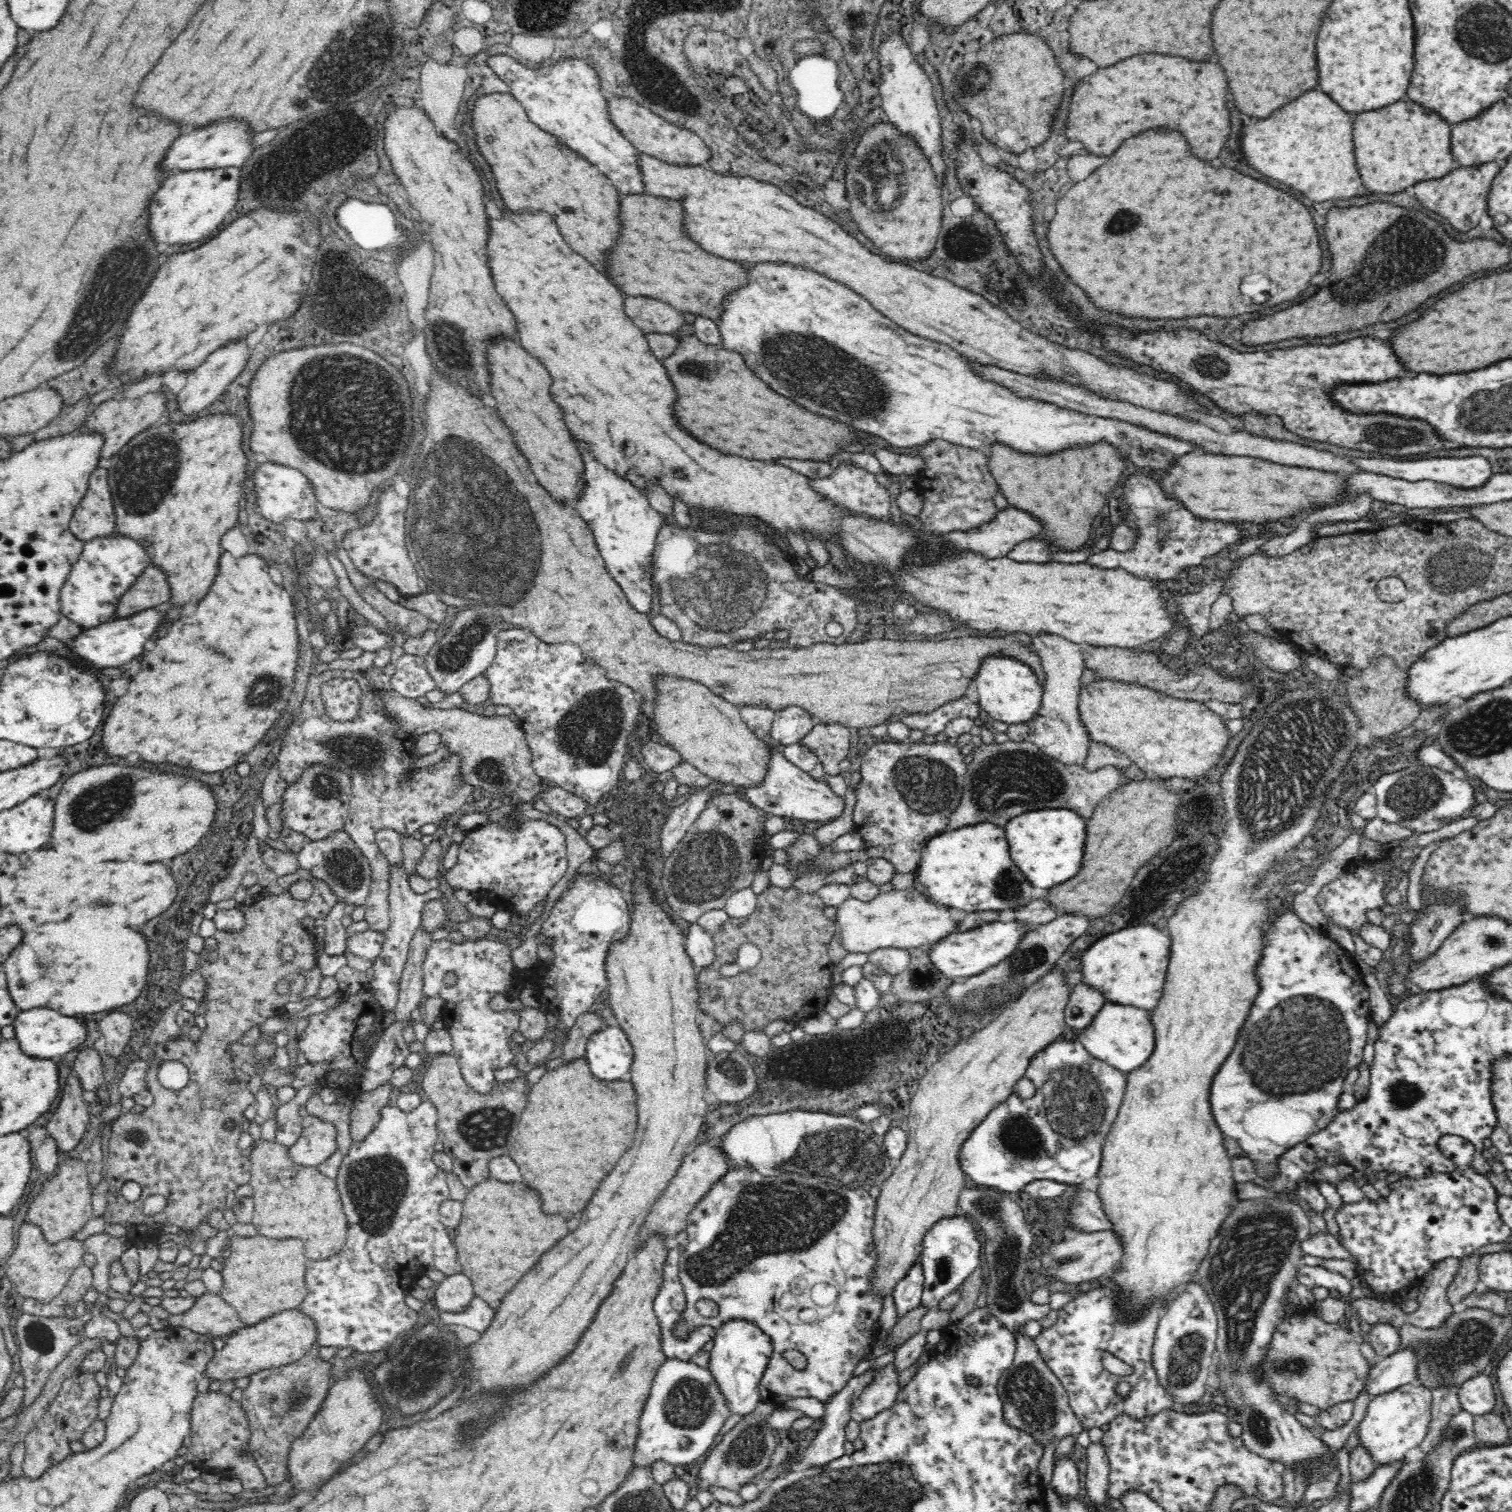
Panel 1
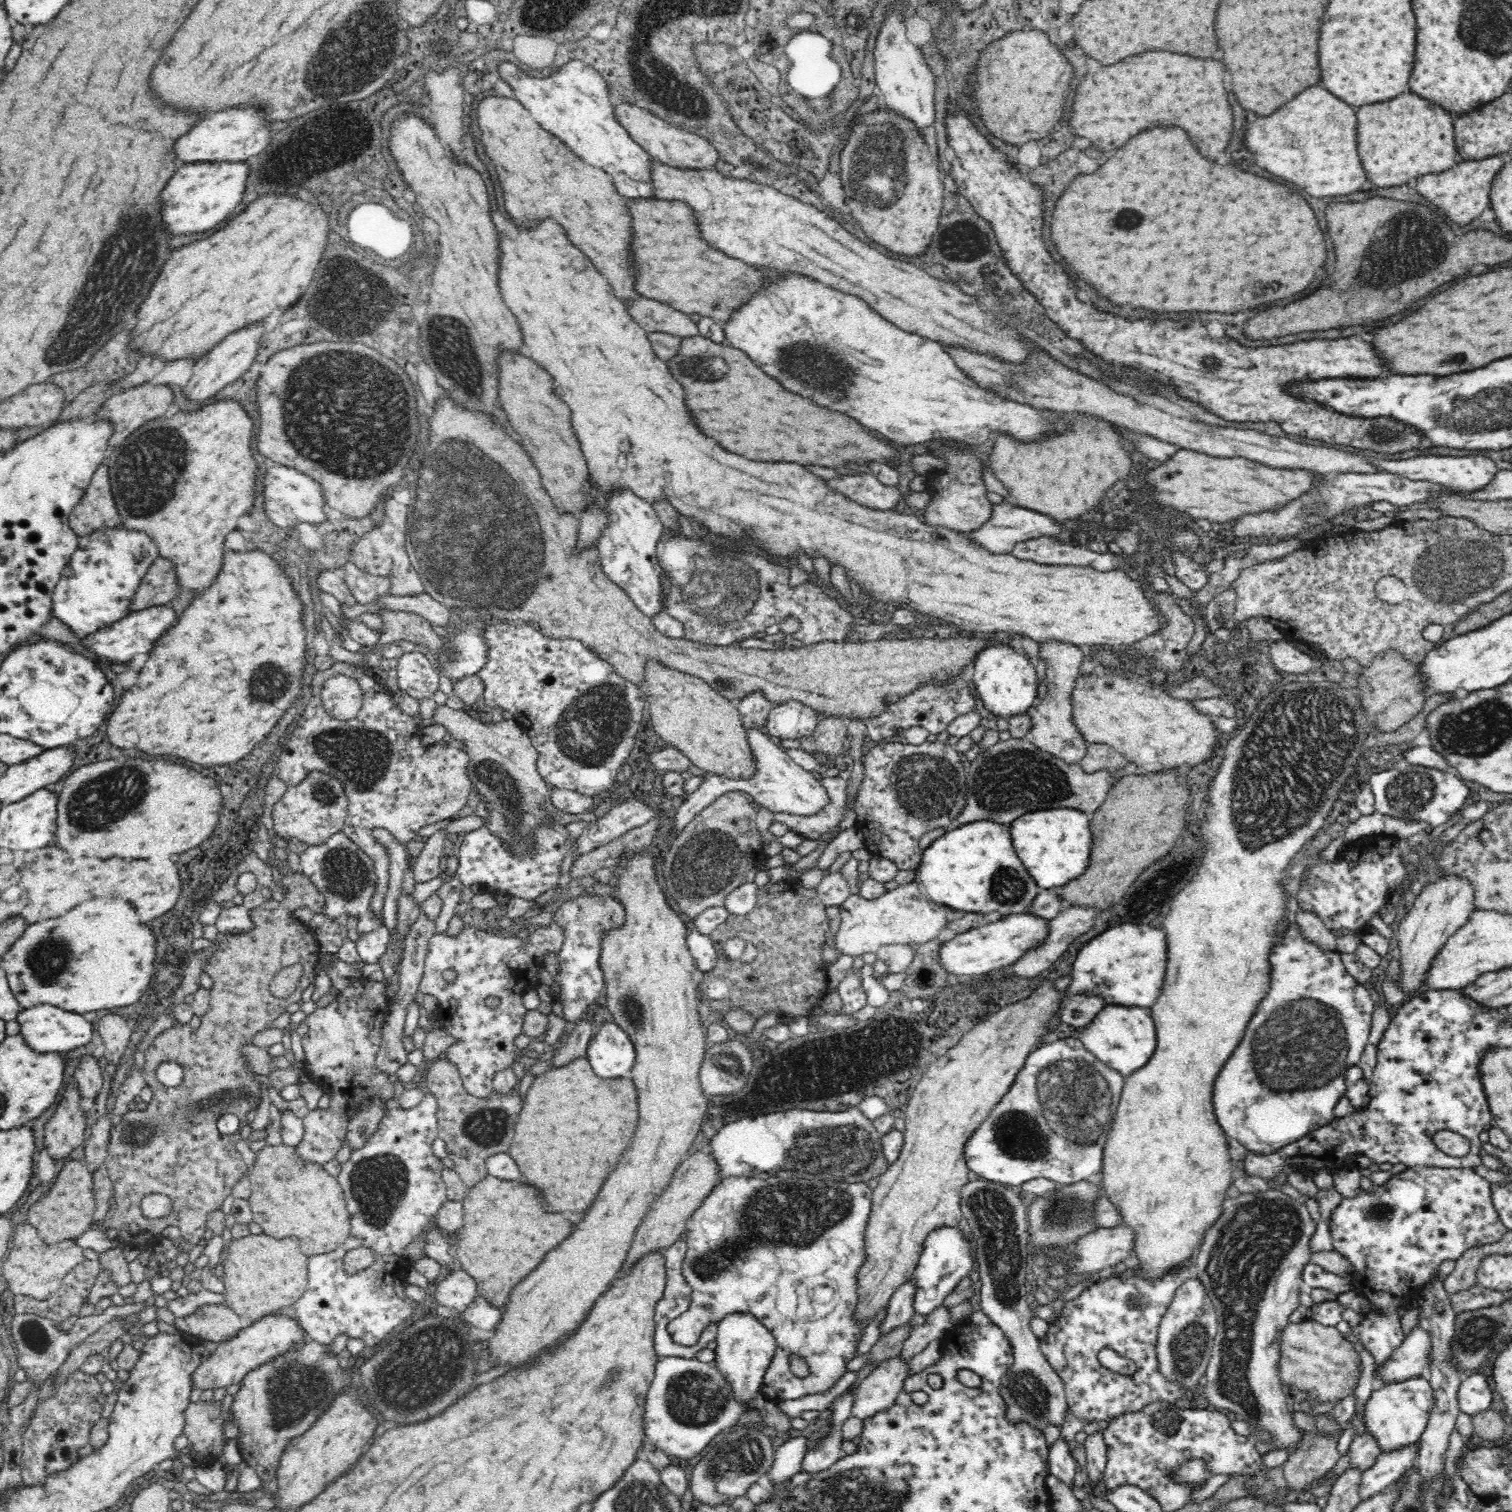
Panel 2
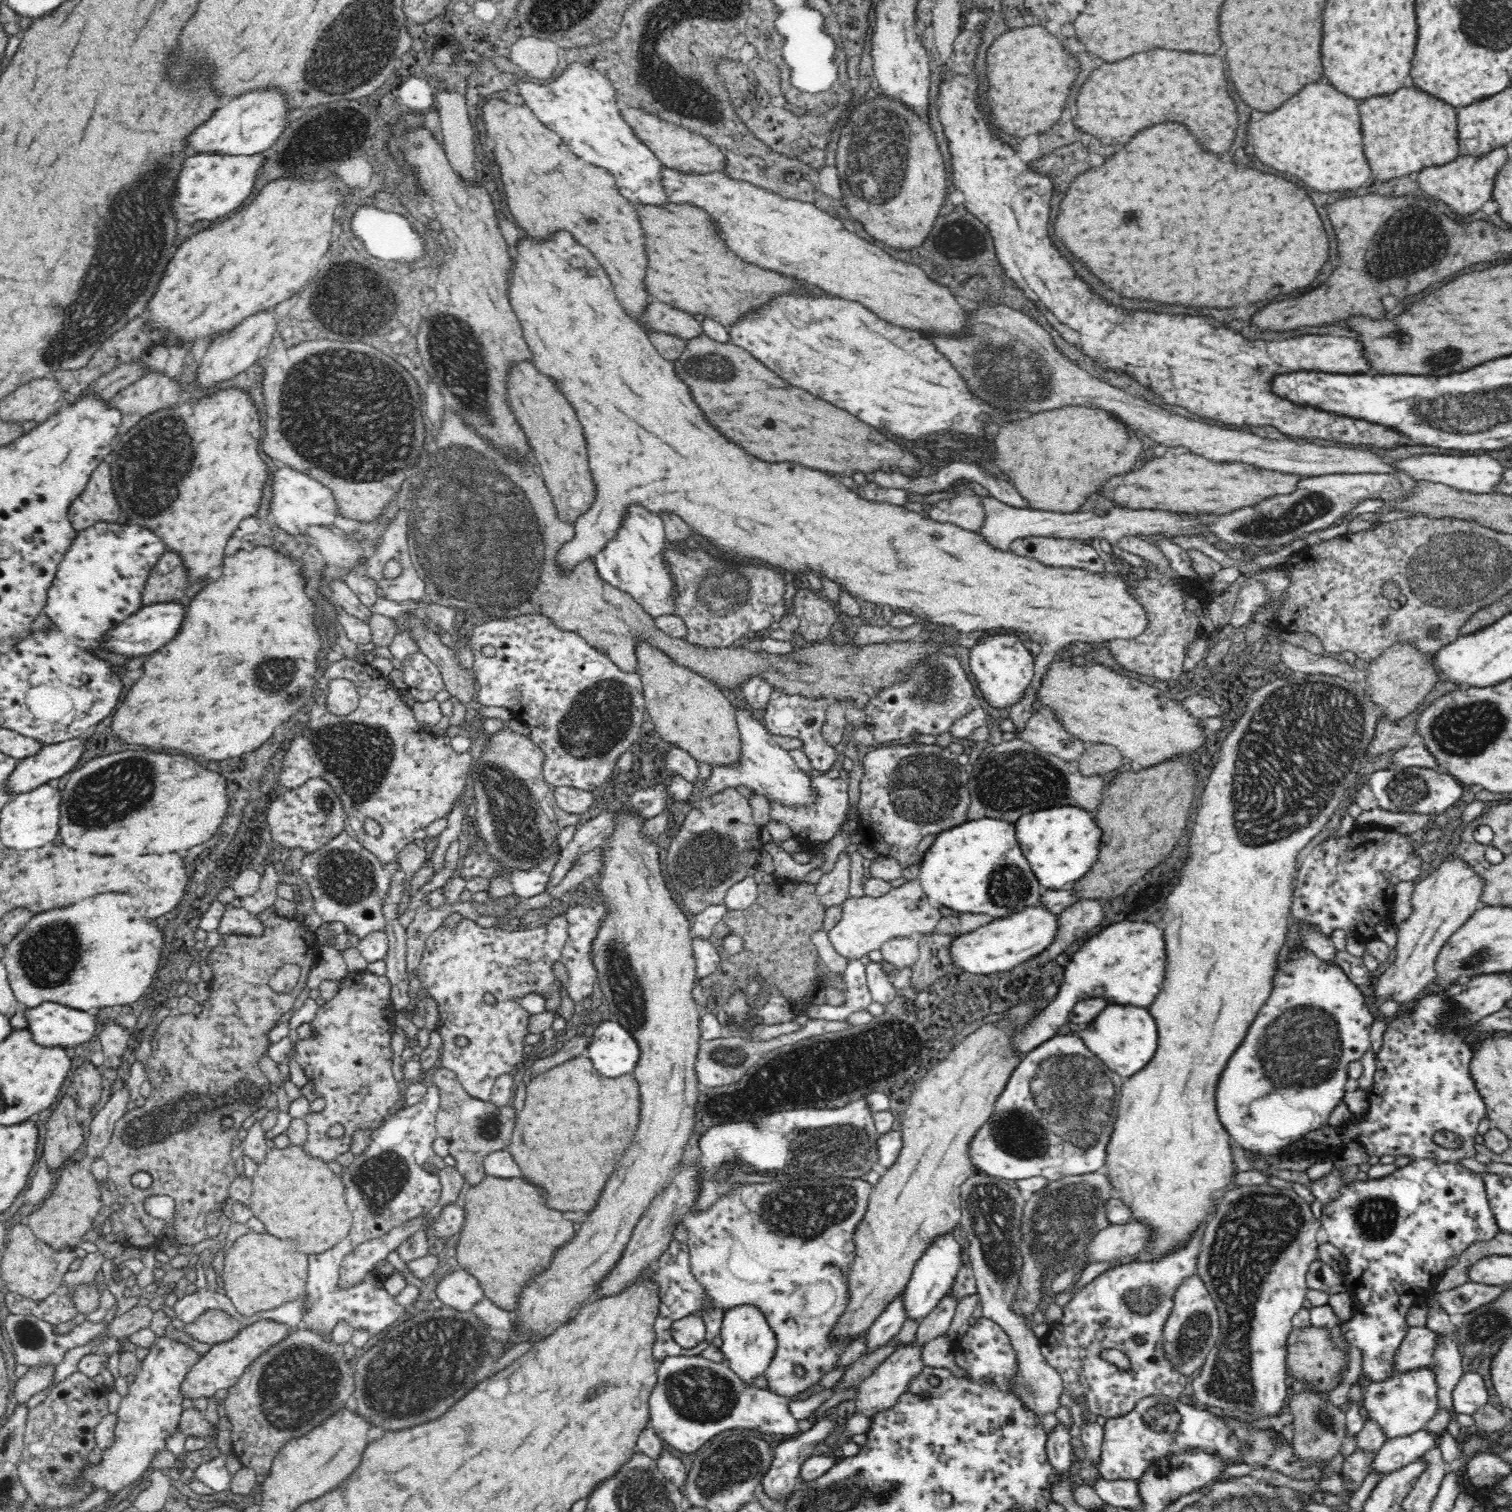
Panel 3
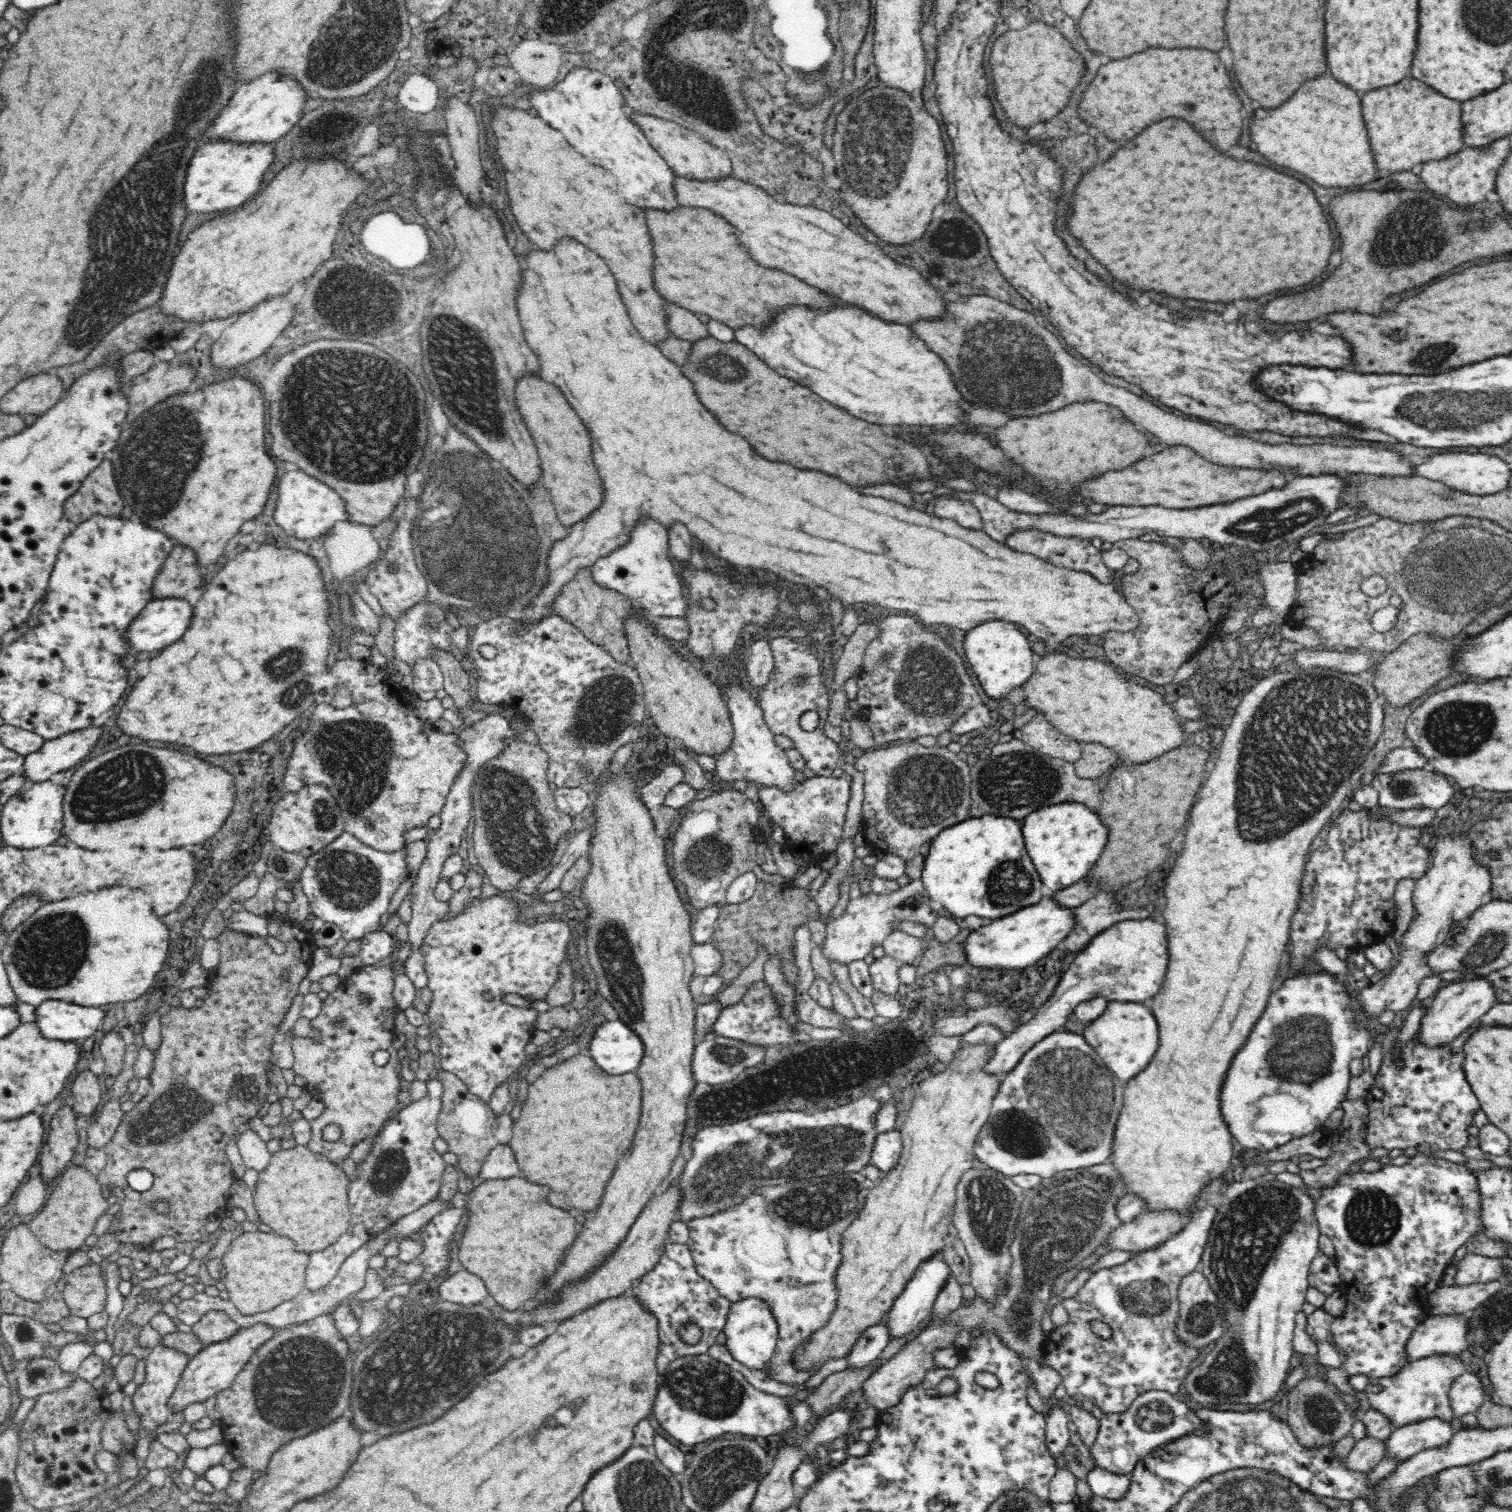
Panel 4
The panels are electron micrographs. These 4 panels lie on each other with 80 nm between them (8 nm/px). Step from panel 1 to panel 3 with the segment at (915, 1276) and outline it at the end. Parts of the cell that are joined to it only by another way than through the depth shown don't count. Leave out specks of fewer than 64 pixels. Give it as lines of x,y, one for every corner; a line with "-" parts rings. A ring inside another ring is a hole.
901,1293
892,1304
884,1309
884,1312
881,1312
881,1315
865,1332
864,1340
866,1342
864,1344
866,1344
867,1354
872,1354
874,1350
884,1348
900,1332
901,1326
906,1322
907,1316
905,1316
900,1297

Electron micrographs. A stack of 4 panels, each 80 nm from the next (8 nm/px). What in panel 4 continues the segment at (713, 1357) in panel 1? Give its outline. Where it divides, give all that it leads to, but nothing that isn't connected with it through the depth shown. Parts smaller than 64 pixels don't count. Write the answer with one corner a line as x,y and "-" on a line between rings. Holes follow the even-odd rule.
760,1297
743,1298
731,1303
722,1335
726,1348
739,1363
746,1364
748,1368
761,1369
771,1360
778,1343
778,1321
772,1305

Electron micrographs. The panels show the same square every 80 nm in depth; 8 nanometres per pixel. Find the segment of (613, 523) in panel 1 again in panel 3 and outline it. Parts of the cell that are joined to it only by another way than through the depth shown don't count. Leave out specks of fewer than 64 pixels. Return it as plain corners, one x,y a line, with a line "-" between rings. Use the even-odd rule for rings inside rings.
633,507
619,536
592,560
600,580
629,594
654,618
676,615
678,611
675,576
664,556
664,547
668,544
665,533
664,524
658,516
652,516
652,512
642,507

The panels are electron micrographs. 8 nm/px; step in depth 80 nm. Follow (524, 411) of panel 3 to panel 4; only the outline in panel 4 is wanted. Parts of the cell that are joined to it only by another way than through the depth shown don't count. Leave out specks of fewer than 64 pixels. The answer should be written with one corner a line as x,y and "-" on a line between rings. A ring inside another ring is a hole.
524,378
516,388
520,412
540,452
541,484
544,485
562,525
576,525
599,510
605,500
606,489
599,468
596,467
588,430
582,424
580,416
568,406
564,396
544,380

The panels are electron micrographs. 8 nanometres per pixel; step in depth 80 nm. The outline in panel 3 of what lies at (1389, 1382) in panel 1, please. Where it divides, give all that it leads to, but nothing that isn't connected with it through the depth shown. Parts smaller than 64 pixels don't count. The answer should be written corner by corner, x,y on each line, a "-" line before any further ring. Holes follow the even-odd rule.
1426,1325
1410,1327
1396,1352
1396,1372
1401,1373
1422,1365
1430,1365
1434,1352
1440,1346
1438,1343
1440,1337
1442,1337
1440,1331
1434,1331

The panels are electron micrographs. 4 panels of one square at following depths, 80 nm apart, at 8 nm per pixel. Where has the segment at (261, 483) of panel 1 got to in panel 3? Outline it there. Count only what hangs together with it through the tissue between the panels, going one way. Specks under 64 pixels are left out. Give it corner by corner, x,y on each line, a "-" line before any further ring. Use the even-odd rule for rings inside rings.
284,468
272,479
272,494
270,502
270,514
272,520
290,534
308,534
310,528
332,525
336,519
341,517
341,509
334,491
328,485
314,480
304,472
298,472
294,468

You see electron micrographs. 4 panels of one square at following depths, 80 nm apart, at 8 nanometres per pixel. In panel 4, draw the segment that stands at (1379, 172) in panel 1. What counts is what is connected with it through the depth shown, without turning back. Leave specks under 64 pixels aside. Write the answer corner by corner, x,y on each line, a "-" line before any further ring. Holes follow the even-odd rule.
1404,76
1398,84
1368,90
1362,96
1362,112
1364,112
1364,120
1368,124
1368,134
1372,140
1376,164
1382,170
1392,170
1392,172
1411,170
1414,165
1422,164
1427,160
1452,156
1465,146
1461,102
1444,93
1436,92
1436,88
1424,84
1422,80
1410,78
1410,76

